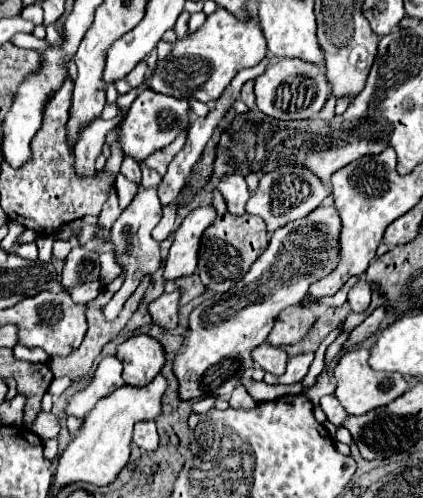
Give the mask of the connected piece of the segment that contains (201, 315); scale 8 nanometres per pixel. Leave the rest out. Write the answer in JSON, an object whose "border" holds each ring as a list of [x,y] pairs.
{"border":[[[335,205],[317,207],[307,217],[295,219],[295,221],[283,225],[281,229],[273,231],[267,251],[259,257],[259,261],[255,261],[255,265],[249,269],[249,273],[243,277],[243,281],[239,281],[239,285],[235,289],[231,289],[219,297],[215,295],[193,309],[193,313],[189,315],[191,333],[185,337],[185,343],[181,345],[181,349],[175,357],[175,363],[173,363],[173,371],[175,371],[175,375],[179,379],[179,387],[181,387],[179,395],[183,399],[197,399],[197,397],[207,397],[207,395],[229,399],[233,389],[241,383],[243,371],[253,367],[253,357],[251,357],[253,349],[267,341],[267,335],[271,333],[279,313],[285,311],[287,307],[303,305],[305,301],[325,303],[327,307],[341,307],[347,301],[347,293],[359,281],[359,277],[351,277],[345,283],[345,287],[341,287],[333,297],[313,299],[309,293],[309,287],[317,279],[329,275],[331,269],[335,269],[339,265],[339,235],[341,235],[341,217],[339,217]]]}

